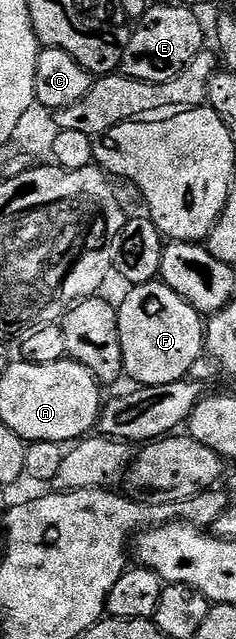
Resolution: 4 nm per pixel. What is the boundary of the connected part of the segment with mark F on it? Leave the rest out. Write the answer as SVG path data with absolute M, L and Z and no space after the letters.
M161 280L135 285L118 311L118 335L125 377L139 387L163 386L183 381L192 364L204 354L204 318Z

